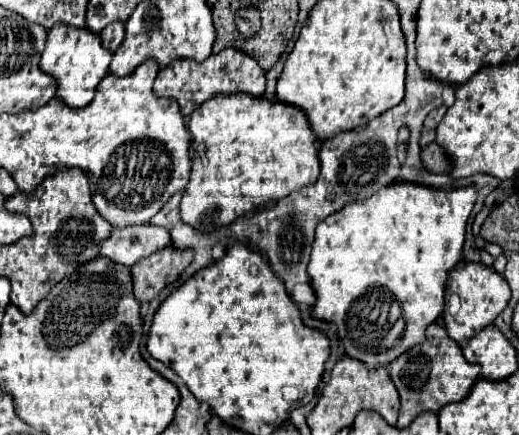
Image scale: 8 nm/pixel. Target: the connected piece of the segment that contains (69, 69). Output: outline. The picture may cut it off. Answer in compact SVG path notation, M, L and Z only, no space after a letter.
M59 23L51 27L45 51L41 55L39 67L47 73L53 75L59 83L57 87L57 97L69 105L69 107L85 107L91 103L95 95L97 83L107 75L109 63L111 63L113 51L103 47L101 35L87 29L87 27L67 27L65 23Z

